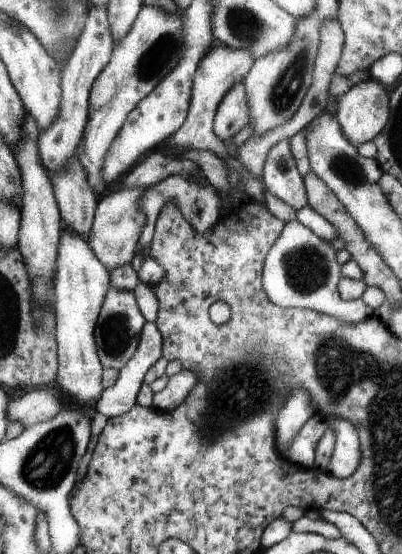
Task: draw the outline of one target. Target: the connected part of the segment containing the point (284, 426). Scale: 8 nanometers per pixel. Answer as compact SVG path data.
M295 390L285 402L287 404L281 406L277 422L275 422L275 448L283 458L287 458L287 452L289 452L291 442L297 436L299 428L315 412L305 390Z

